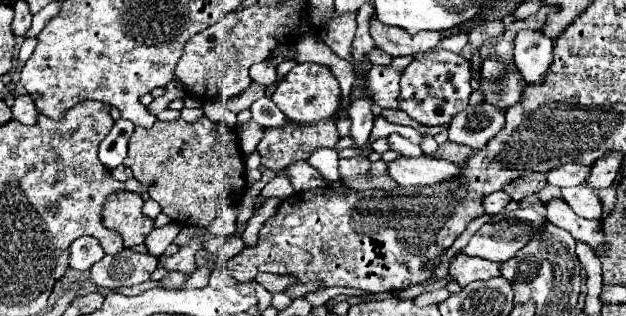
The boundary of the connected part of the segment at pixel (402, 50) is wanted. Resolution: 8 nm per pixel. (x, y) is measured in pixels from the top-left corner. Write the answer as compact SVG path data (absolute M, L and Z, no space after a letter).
M370 18L370 36L376 42L376 48L390 56L410 56L434 48L442 40L442 32L420 32L408 34L402 28L392 28L380 20Z

